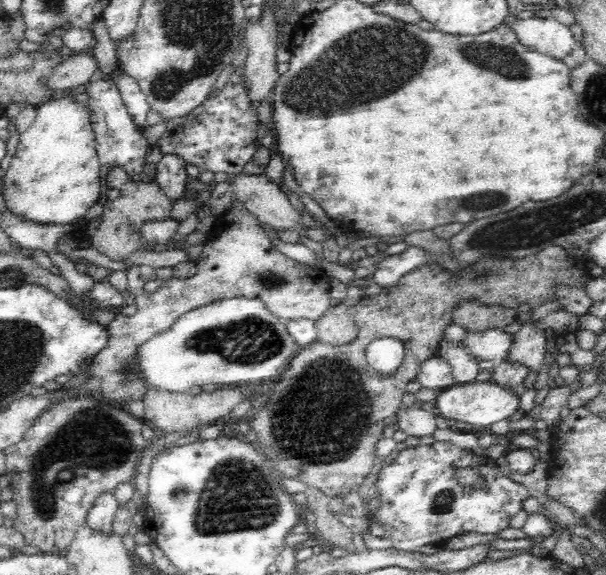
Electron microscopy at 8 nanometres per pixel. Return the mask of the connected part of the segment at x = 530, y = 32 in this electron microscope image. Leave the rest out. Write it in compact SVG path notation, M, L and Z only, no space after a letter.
M541 17L517 19L513 23L513 31L517 33L523 45L547 57L565 59L577 47L571 27L559 23L557 19L541 19Z

